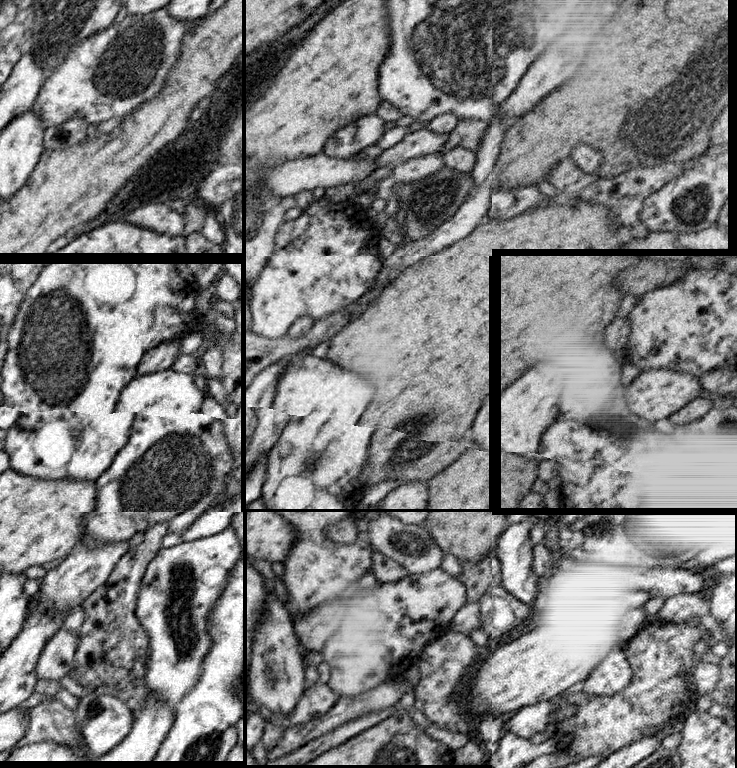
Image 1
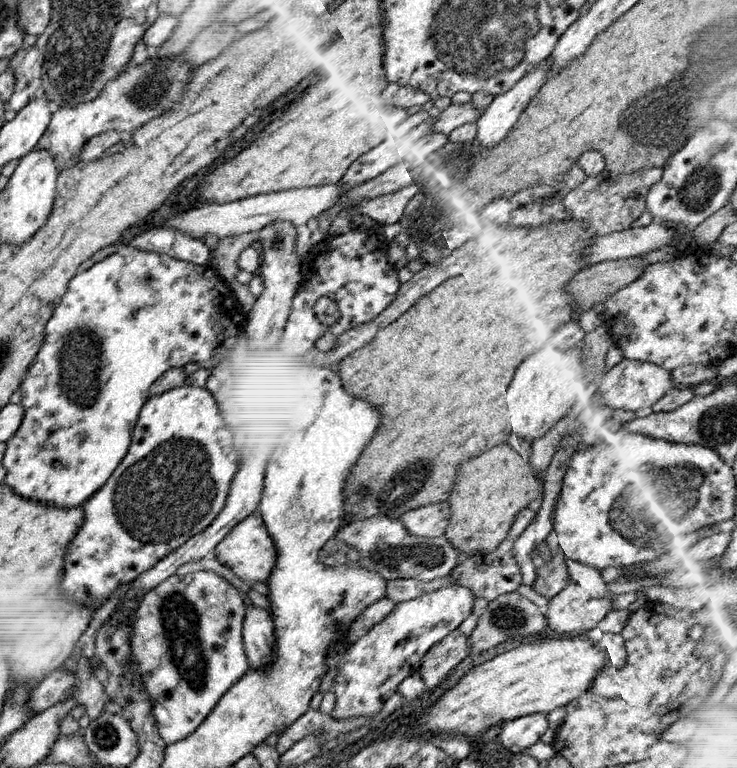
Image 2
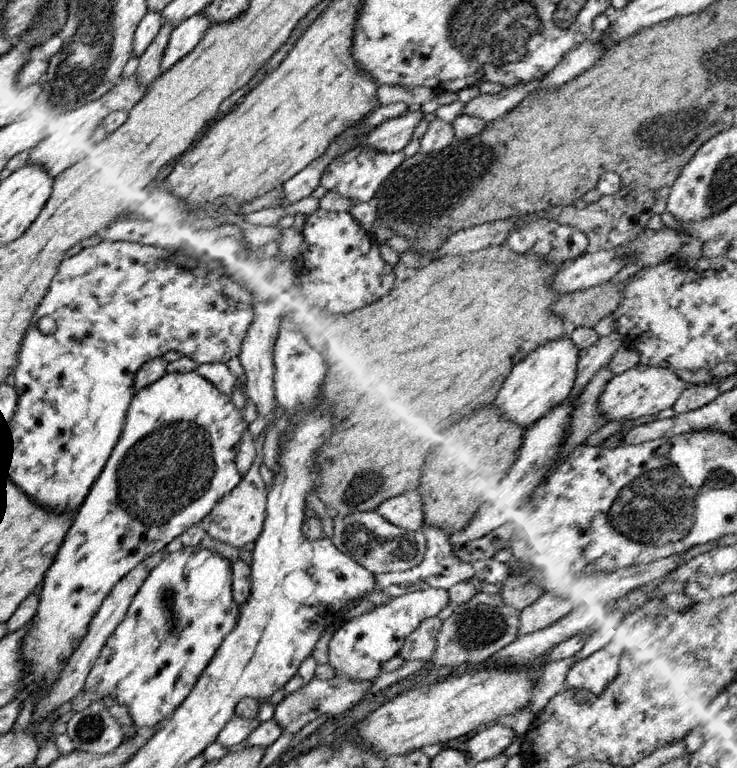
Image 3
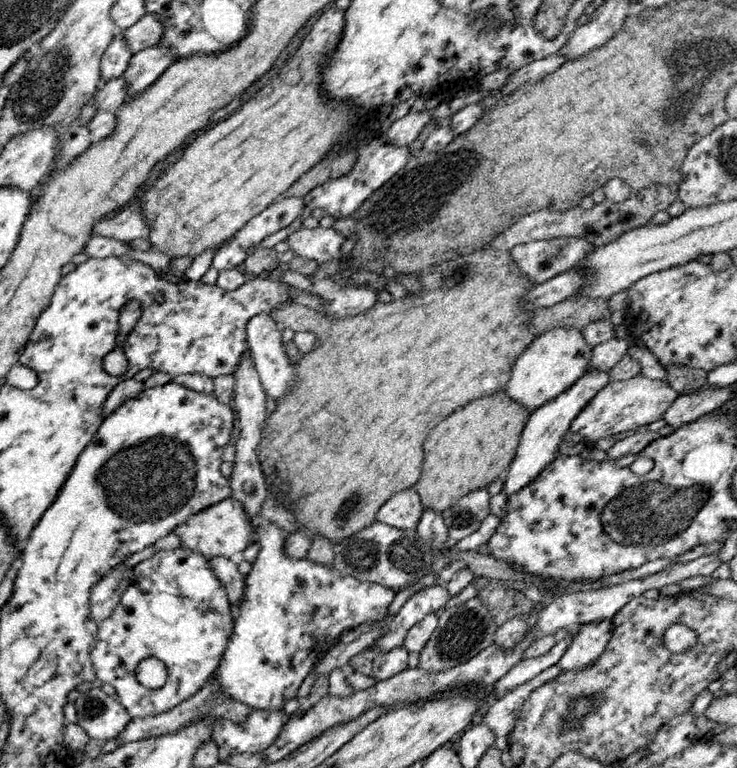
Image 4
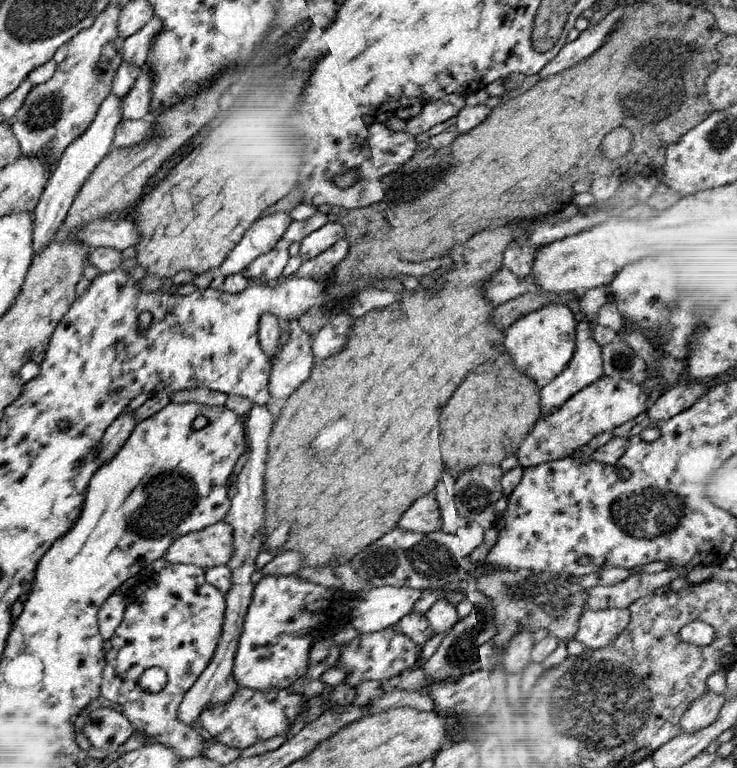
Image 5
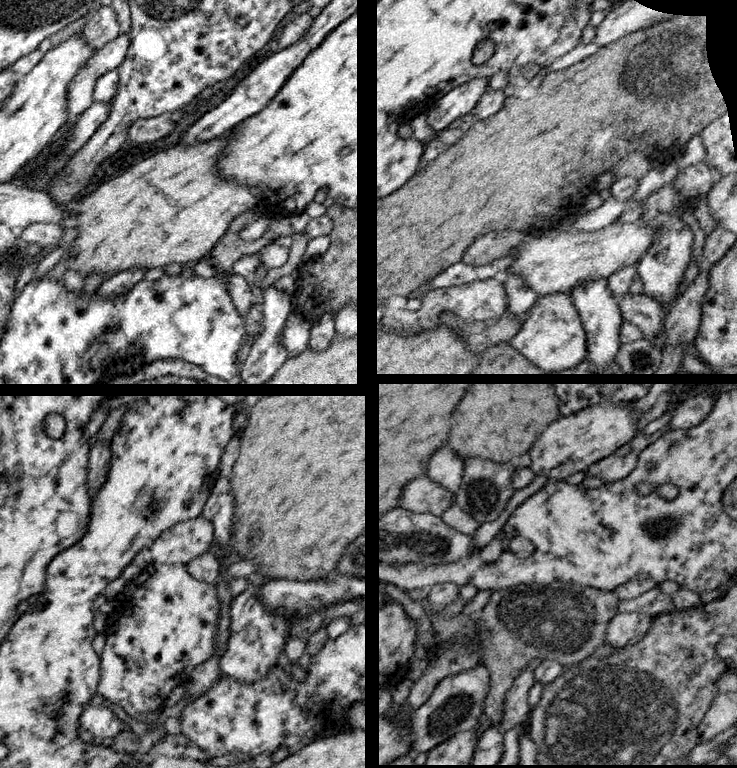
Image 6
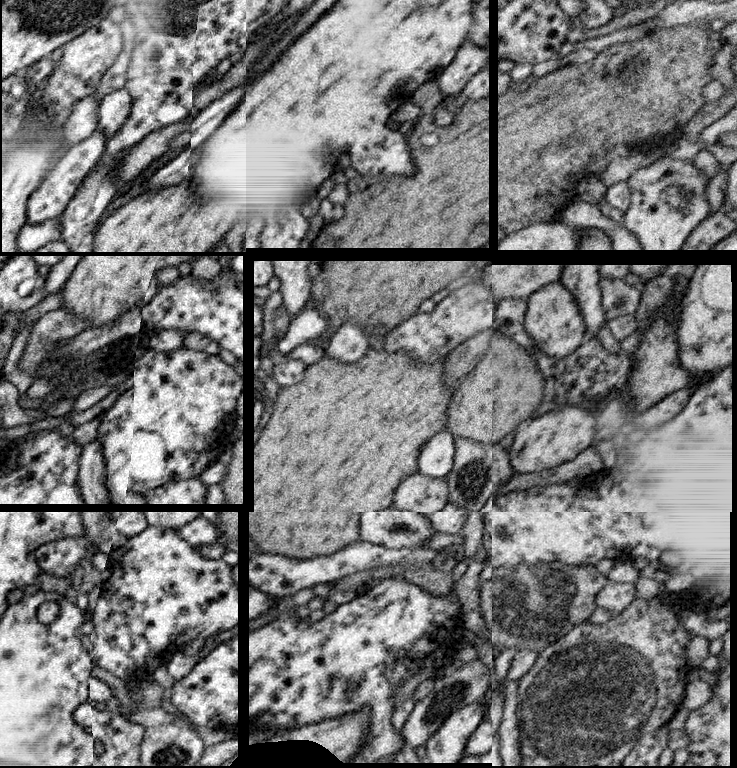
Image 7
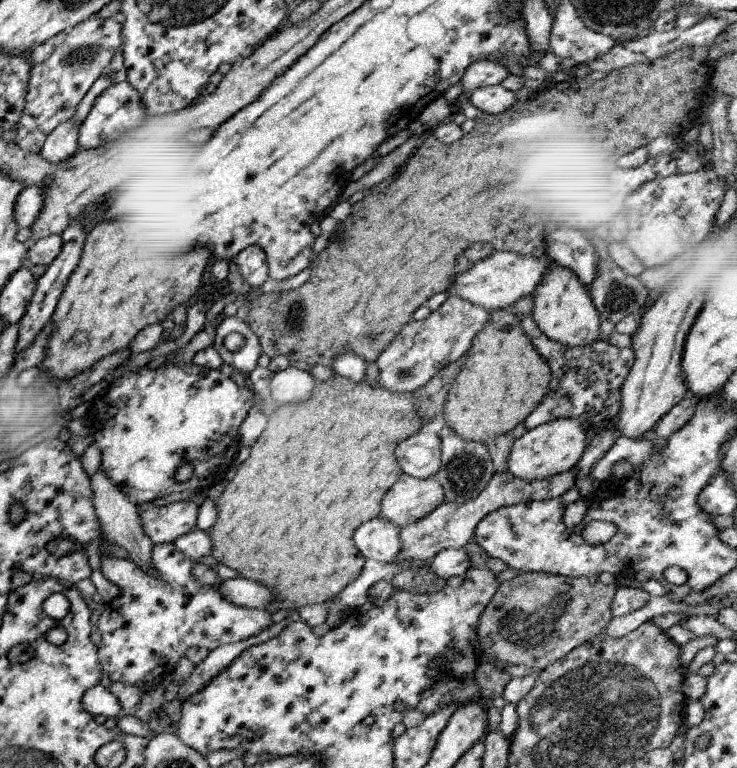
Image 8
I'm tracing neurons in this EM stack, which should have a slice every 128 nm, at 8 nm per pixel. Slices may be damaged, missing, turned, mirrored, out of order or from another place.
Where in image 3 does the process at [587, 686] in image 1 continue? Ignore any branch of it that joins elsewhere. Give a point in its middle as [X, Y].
[592, 675]

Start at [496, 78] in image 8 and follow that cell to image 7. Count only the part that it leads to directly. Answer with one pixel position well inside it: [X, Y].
[470, 61]

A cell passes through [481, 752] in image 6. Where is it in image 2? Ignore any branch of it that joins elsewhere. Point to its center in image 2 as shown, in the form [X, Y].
[517, 734]

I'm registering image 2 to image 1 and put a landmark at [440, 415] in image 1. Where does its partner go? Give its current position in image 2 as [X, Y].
[476, 434]

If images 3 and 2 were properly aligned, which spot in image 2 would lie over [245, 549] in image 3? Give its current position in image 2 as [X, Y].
[249, 581]

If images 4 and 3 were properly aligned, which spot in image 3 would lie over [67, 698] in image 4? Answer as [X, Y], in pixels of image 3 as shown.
[68, 718]

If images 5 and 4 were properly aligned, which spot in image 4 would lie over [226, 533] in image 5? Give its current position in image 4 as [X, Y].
[220, 516]

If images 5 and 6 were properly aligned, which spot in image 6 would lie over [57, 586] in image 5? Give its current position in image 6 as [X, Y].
[58, 588]

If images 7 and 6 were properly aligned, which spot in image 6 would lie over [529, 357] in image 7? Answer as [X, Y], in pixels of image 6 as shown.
[540, 353]

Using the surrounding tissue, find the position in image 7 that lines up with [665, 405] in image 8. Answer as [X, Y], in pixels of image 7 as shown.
[661, 401]

